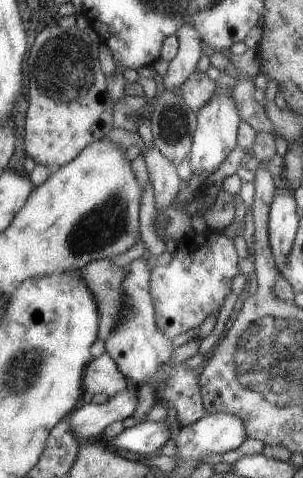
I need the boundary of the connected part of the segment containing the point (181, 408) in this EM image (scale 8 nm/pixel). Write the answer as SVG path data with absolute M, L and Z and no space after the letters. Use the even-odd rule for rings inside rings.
M142 258L132 260L123 267L122 278L122 316L116 324L116 328L108 334L104 341L105 353L112 358L118 371L126 380L132 380L134 387L148 385L153 389L154 404L163 407L166 411L173 408L176 412L178 427L188 426L200 420L206 413L202 405L198 374L195 368L184 368L184 362L175 365L170 356L174 350L172 339L166 338L162 332L158 332L155 324L153 305L149 296L149 271L146 261Z

